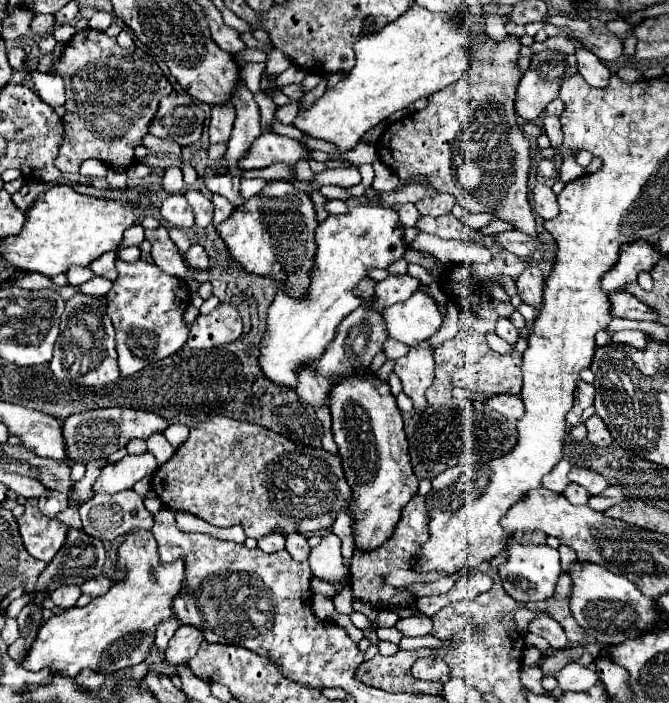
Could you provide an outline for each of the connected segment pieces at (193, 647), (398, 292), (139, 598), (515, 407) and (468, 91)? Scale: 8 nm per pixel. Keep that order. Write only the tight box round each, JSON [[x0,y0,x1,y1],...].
[[166,626,204,666],[376,274,420,310],[20,530,184,678],[486,396,524,418],[374,34,538,236]]

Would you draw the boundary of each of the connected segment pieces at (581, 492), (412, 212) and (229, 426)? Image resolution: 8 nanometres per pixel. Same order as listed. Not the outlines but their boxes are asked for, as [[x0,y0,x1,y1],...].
[[562,484,588,506],[392,203,420,226],[152,416,352,540]]

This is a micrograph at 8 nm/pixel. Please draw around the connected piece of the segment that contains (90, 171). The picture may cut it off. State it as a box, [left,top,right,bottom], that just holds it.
[80,160,108,180]

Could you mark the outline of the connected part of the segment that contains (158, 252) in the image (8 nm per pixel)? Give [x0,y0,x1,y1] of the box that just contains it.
[144,226,208,282]

